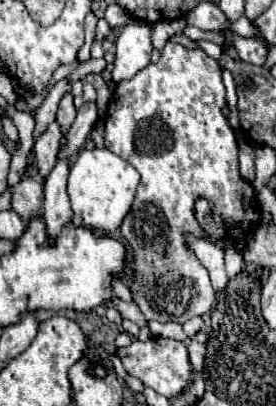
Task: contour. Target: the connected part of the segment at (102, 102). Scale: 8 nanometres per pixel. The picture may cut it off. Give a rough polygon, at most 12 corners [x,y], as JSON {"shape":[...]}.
{"shape":[[91,73],[86,81],[93,84],[98,94],[96,101],[99,118],[112,97],[113,90],[100,74]]}

